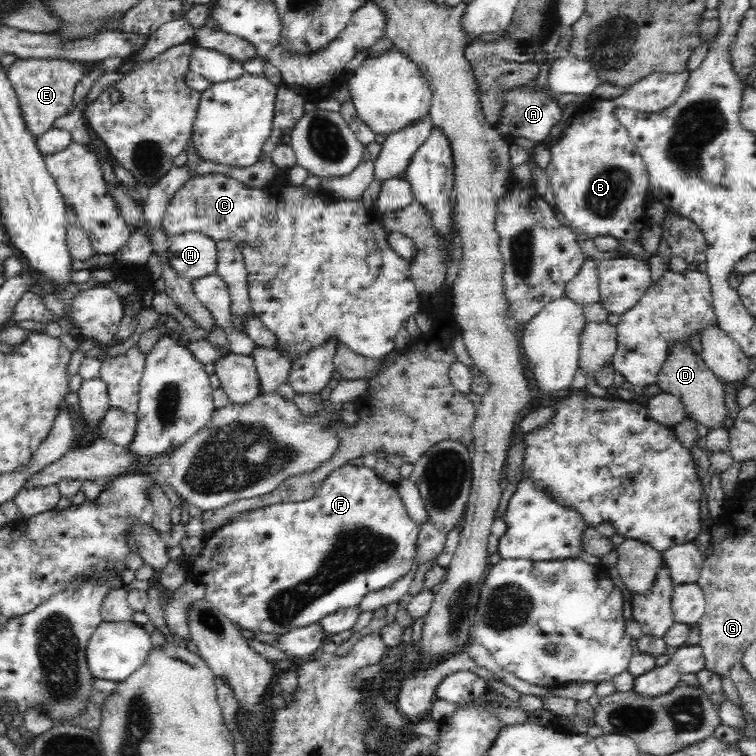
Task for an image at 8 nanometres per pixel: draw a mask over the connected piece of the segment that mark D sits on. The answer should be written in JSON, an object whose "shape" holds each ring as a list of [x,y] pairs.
{"shape":[[[677,340],[670,347],[668,358],[665,359],[660,374],[657,375],[656,384],[662,388],[664,393],[670,393],[680,399],[688,418],[706,426],[709,431],[722,427],[726,429],[725,420],[728,417],[724,402],[723,381],[708,369],[703,358],[695,354],[690,346],[683,346],[682,340]]]}

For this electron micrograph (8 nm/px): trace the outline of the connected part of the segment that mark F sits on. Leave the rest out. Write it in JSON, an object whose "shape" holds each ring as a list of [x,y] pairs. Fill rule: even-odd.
{"shape":[[[349,463],[339,470],[334,470],[321,483],[313,498],[301,502],[282,502],[272,504],[257,510],[248,511],[240,516],[233,516],[228,523],[213,531],[212,538],[206,540],[202,554],[190,558],[190,575],[198,576],[198,580],[206,586],[206,600],[209,600],[218,610],[221,610],[233,623],[244,630],[252,632],[266,632],[286,634],[295,628],[302,628],[318,622],[324,616],[344,610],[345,608],[358,607],[362,598],[370,592],[378,592],[406,576],[412,569],[417,549],[417,540],[420,525],[414,521],[397,492],[397,486],[379,478],[373,469],[366,466],[353,466]]]}

